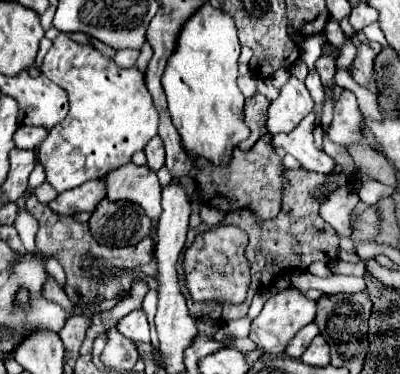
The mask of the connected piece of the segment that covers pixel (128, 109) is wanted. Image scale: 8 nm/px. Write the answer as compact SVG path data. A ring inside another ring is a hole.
M60 34L52 48L48 50L42 74L66 90L70 112L68 116L54 128L48 130L48 136L44 144L40 144L40 162L46 168L46 180L56 188L56 192L72 190L88 180L98 180L110 170L118 168L120 164L128 164L132 154L142 150L150 138L158 132L158 114L152 104L152 96L148 94L148 88L144 84L144 76L138 72L138 68L118 68L114 60L104 58L96 48L82 46L78 42L72 42L66 34Z

